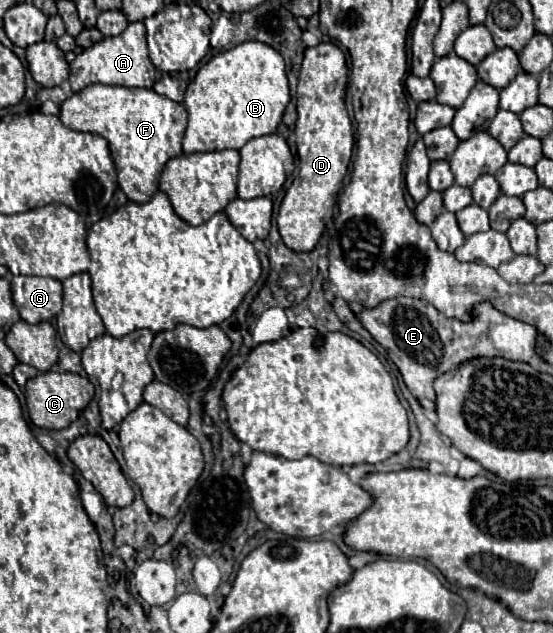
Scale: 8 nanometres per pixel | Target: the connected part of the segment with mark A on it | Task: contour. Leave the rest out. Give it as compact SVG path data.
M133 22L127 26L127 30L123 34L119 34L115 38L103 38L101 42L85 48L71 62L71 74L69 74L69 84L71 84L73 92L79 92L91 84L151 88L155 80L157 80L157 70L149 60L143 22Z

